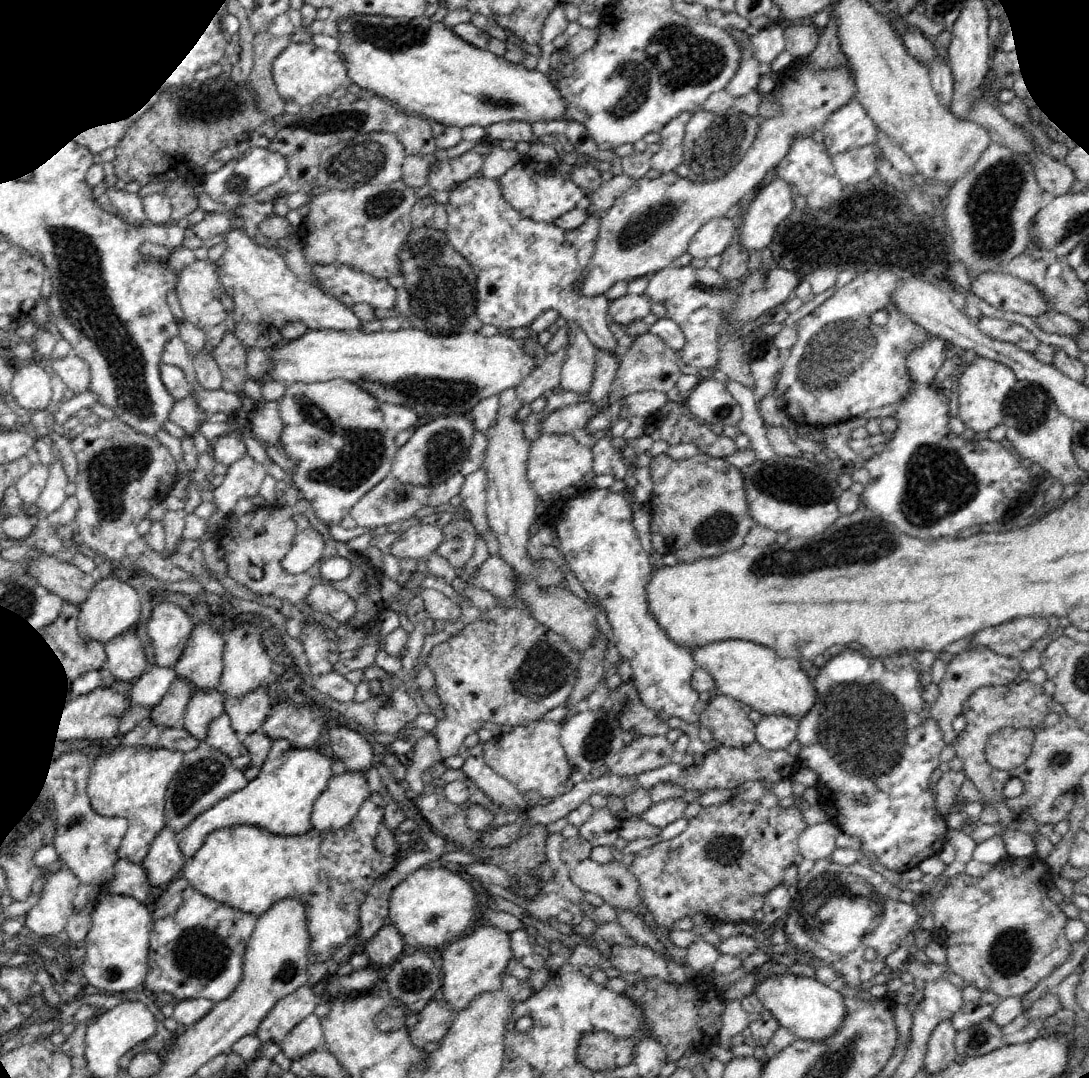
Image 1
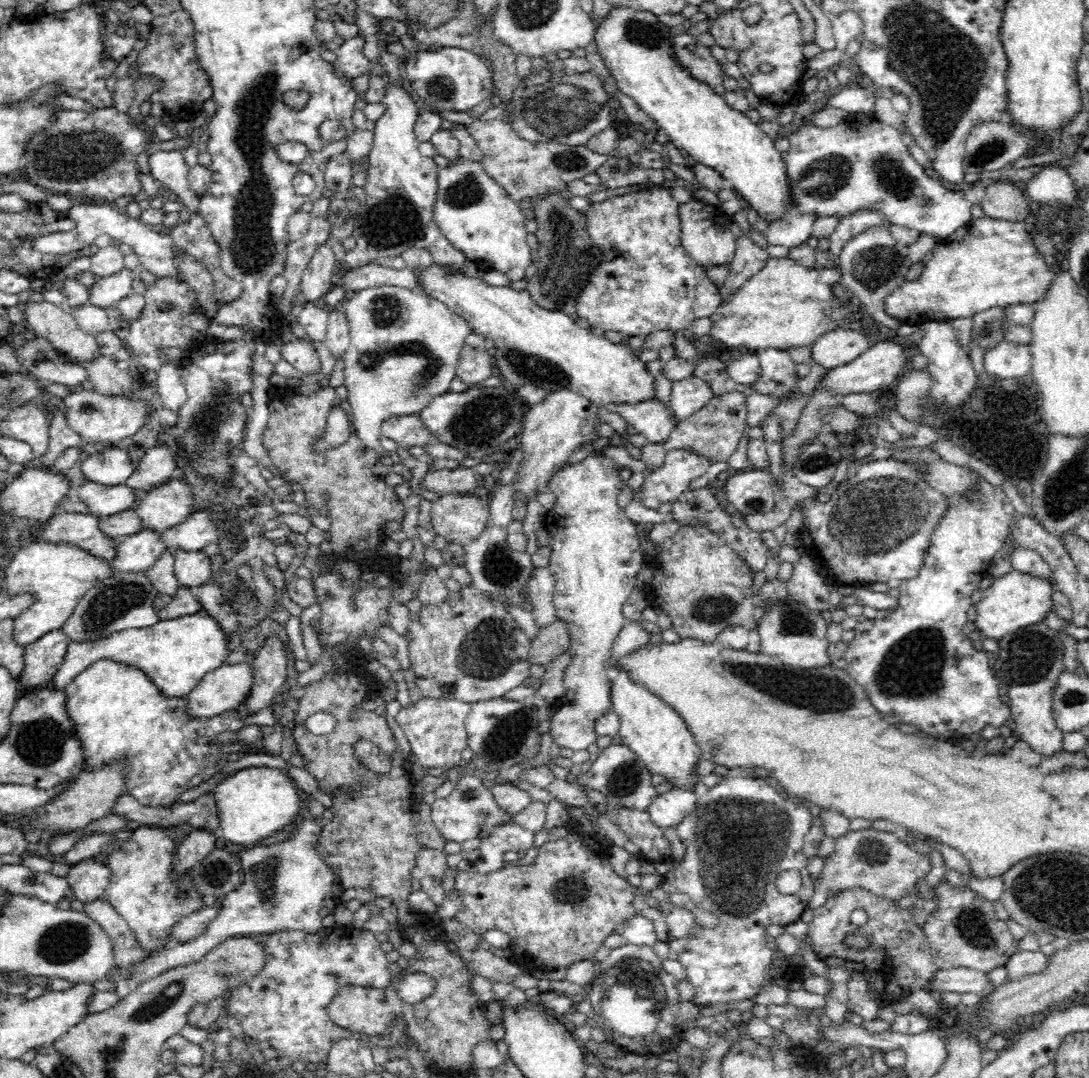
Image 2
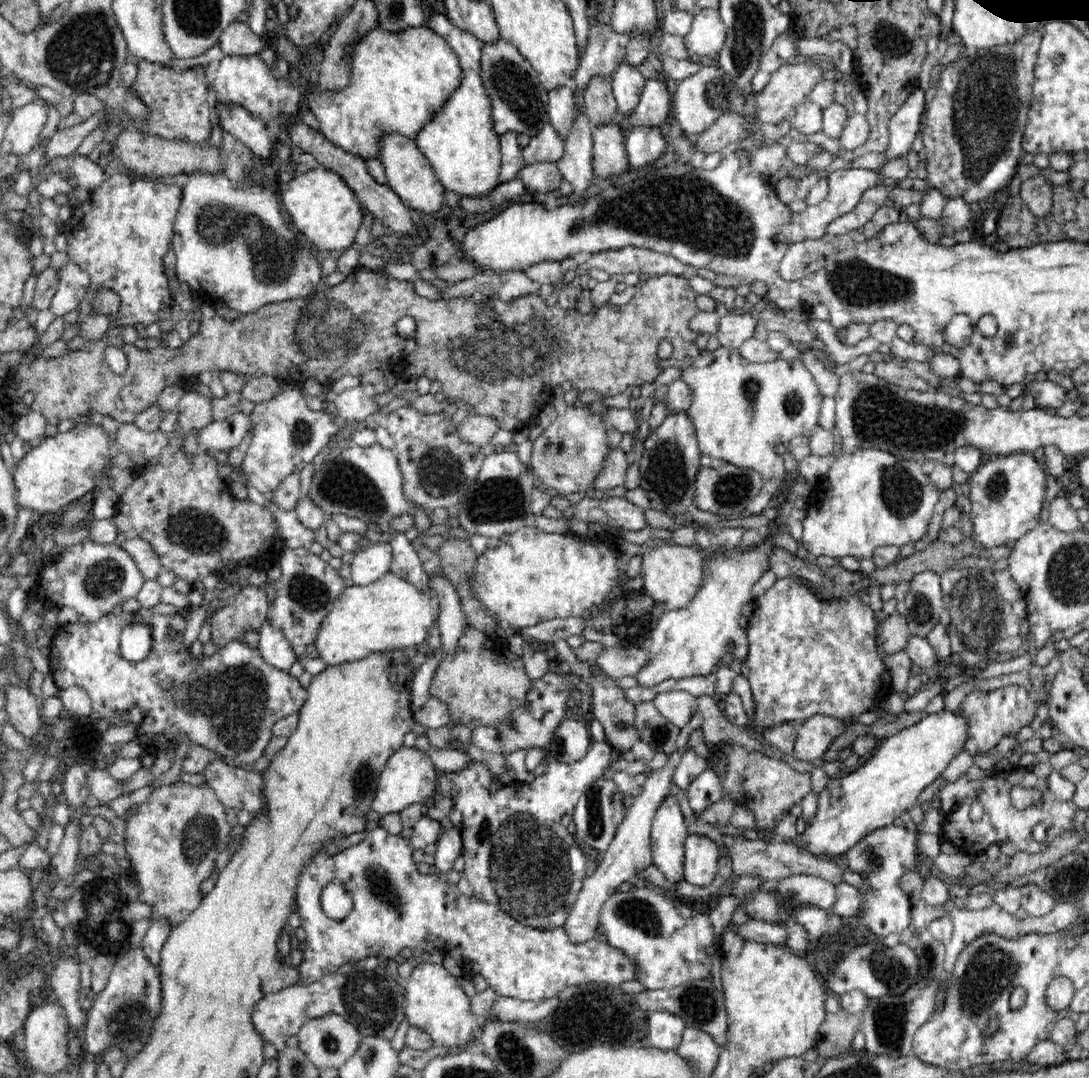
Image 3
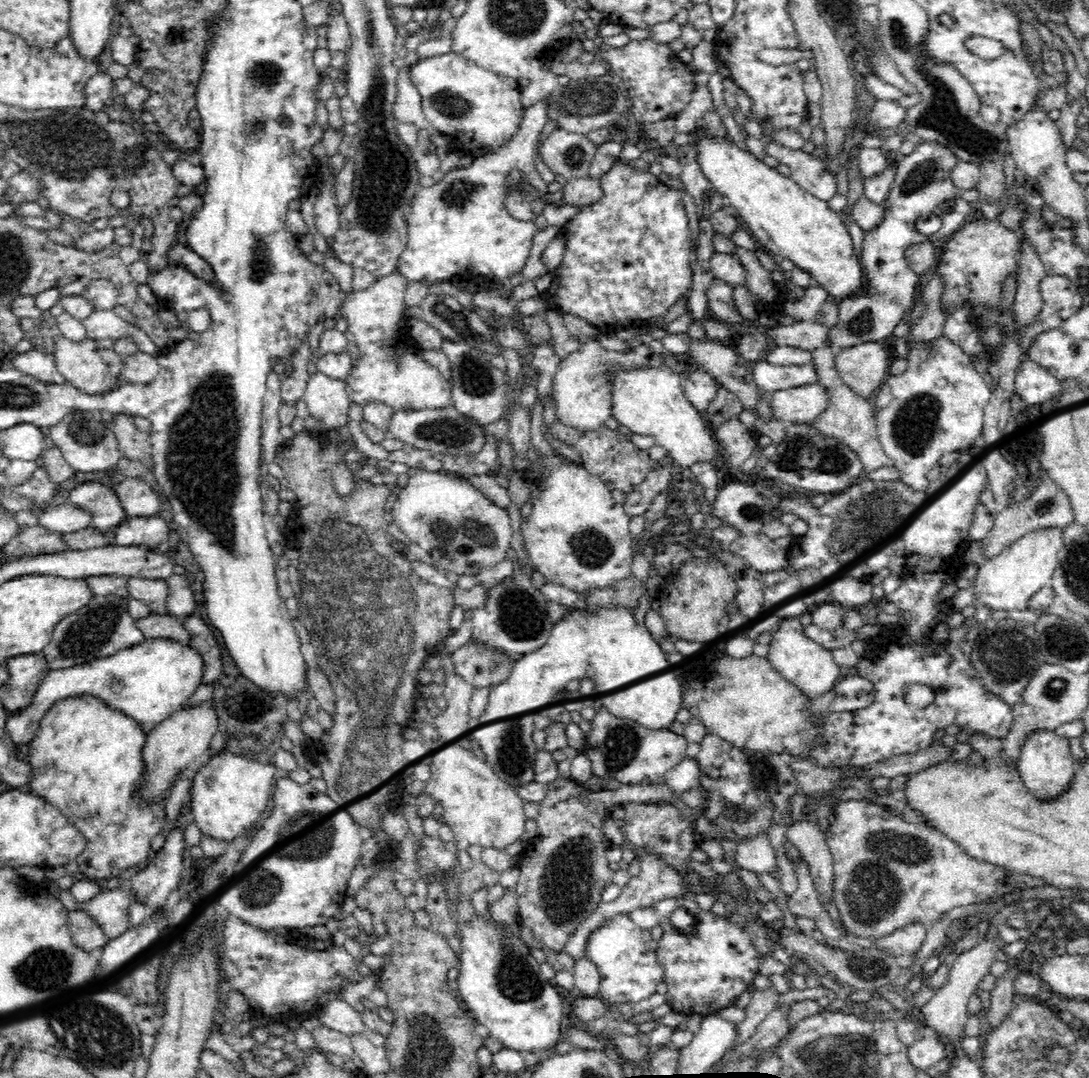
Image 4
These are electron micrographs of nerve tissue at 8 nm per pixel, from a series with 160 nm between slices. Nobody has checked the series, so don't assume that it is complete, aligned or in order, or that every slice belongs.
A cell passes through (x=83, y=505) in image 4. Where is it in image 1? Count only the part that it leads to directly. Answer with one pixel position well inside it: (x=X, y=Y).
(x=126, y=655)

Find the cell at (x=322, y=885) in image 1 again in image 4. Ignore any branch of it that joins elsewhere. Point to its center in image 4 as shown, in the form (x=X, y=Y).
(x=87, y=760)

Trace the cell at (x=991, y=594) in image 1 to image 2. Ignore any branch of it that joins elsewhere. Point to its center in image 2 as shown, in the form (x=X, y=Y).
(x=814, y=730)

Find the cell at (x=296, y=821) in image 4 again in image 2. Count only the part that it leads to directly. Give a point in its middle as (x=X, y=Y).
(x=288, y=887)

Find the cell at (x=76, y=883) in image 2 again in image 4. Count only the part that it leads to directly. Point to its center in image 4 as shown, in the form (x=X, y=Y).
(x=86, y=933)

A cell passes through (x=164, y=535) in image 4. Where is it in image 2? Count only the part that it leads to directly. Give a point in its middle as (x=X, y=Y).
(x=170, y=504)

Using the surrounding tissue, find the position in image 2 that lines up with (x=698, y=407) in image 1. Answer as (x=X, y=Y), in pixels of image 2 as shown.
(x=742, y=493)

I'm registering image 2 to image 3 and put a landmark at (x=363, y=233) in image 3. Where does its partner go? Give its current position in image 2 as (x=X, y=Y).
(x=260, y=753)

